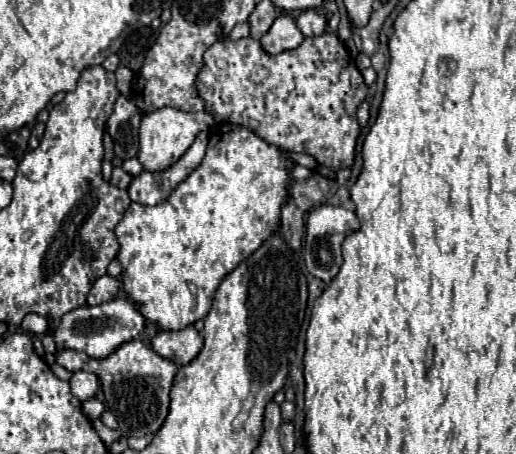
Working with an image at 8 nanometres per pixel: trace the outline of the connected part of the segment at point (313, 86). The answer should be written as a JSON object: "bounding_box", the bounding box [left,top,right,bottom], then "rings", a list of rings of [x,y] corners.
{"bounding_box":[200,33,368,171],"rings":[[[324,33],[320,37],[307,37],[296,49],[280,55],[268,55],[258,41],[246,39],[222,39],[204,53],[204,67],[200,71],[200,93],[204,95],[208,109],[224,121],[250,127],[256,135],[288,153],[310,153],[320,165],[334,171],[352,167],[356,155],[356,139],[360,125],[356,111],[368,97],[368,87],[354,59],[340,43],[336,33]]]}

